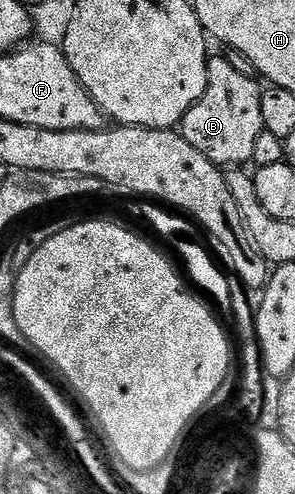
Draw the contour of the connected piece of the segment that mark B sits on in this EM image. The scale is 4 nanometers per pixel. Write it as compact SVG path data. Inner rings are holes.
M224 57L211 58L207 62L206 73L204 93L200 97L200 101L196 101L196 105L192 105L192 109L188 109L188 113L180 124L180 133L186 138L188 145L192 145L192 149L200 149L200 153L204 153L204 157L208 157L208 161L212 161L217 167L241 168L246 165L242 163L249 164L251 162L256 146L256 137L260 137L260 133L263 131L260 117L262 87L258 79L244 77L237 69L232 69L232 65L228 65L228 61Z

